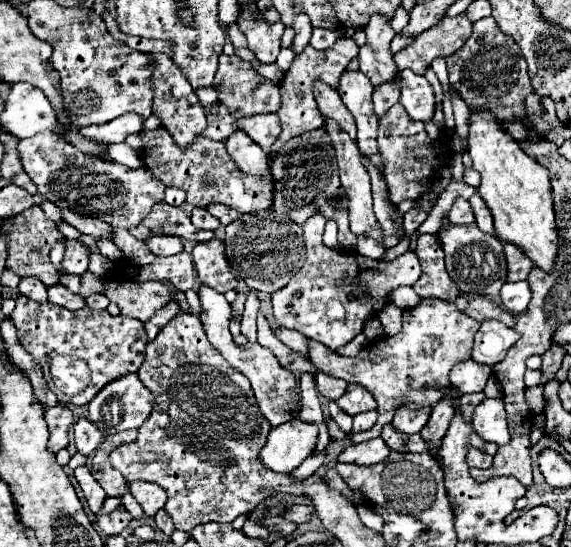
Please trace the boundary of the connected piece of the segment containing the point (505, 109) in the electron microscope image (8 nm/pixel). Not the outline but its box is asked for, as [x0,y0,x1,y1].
[446,16,540,142]

